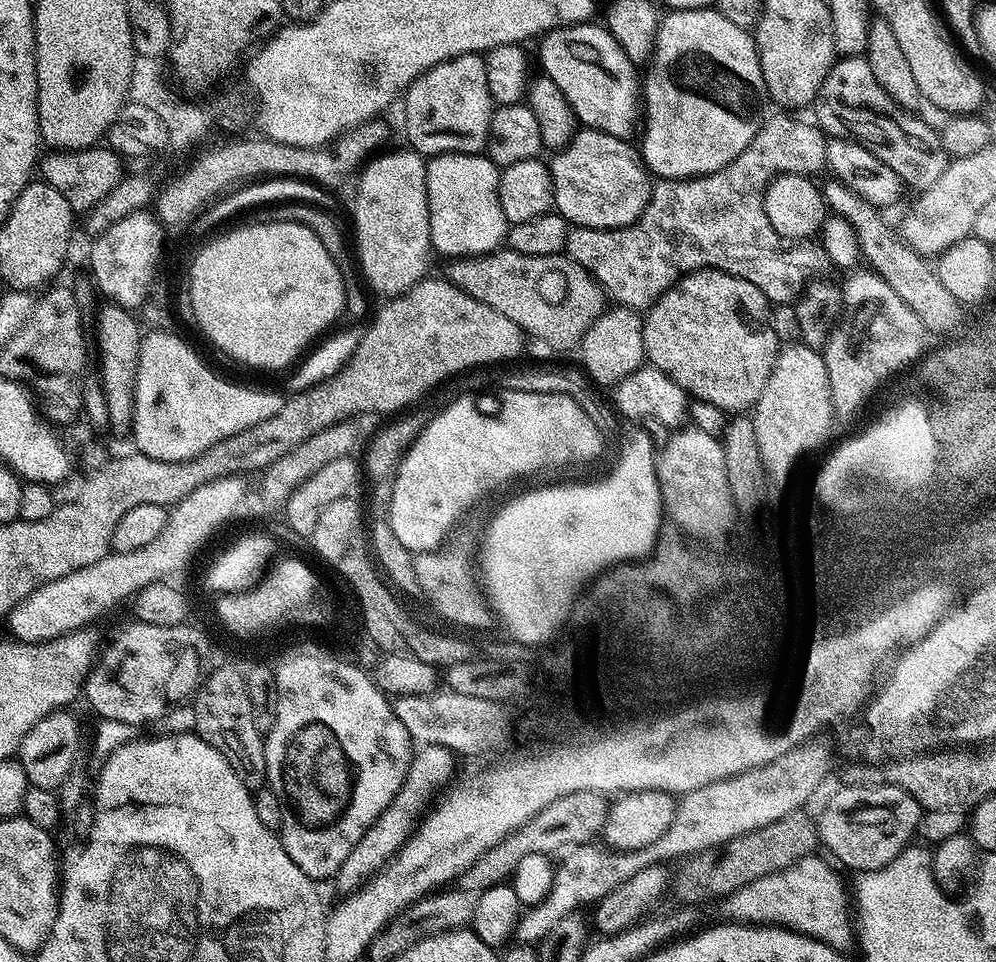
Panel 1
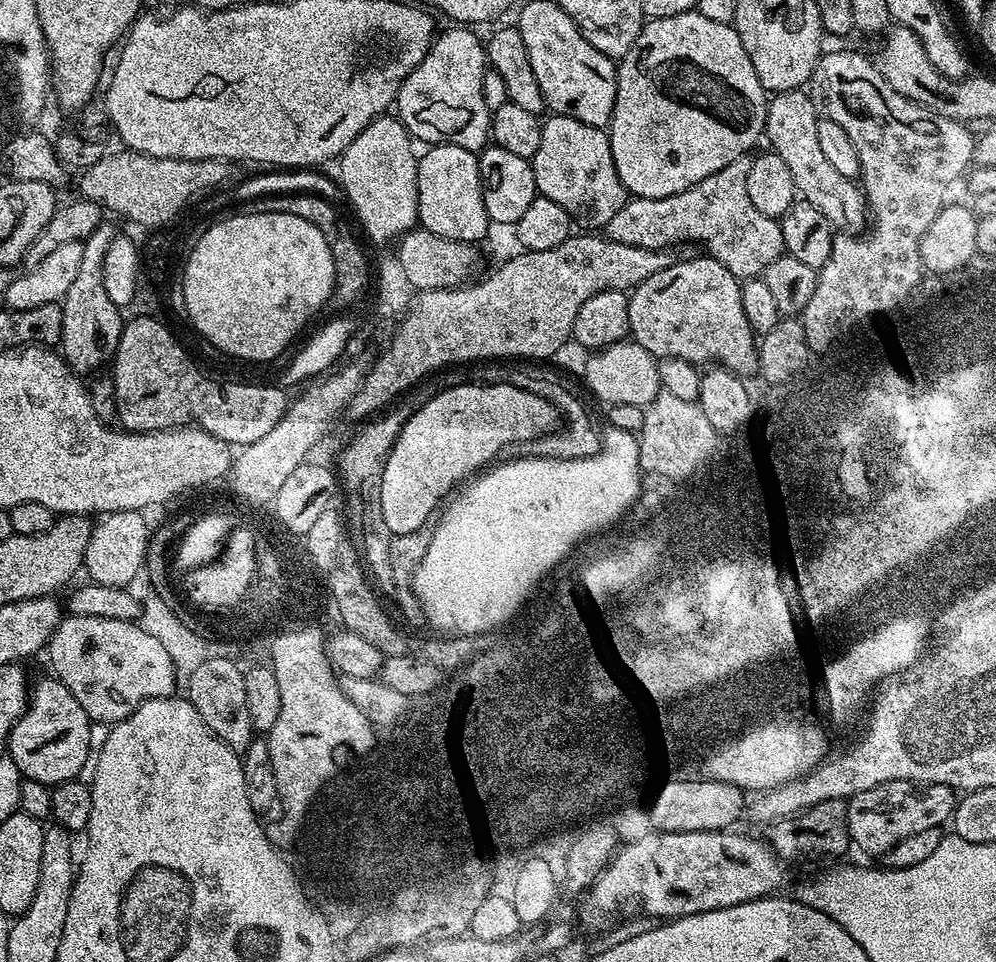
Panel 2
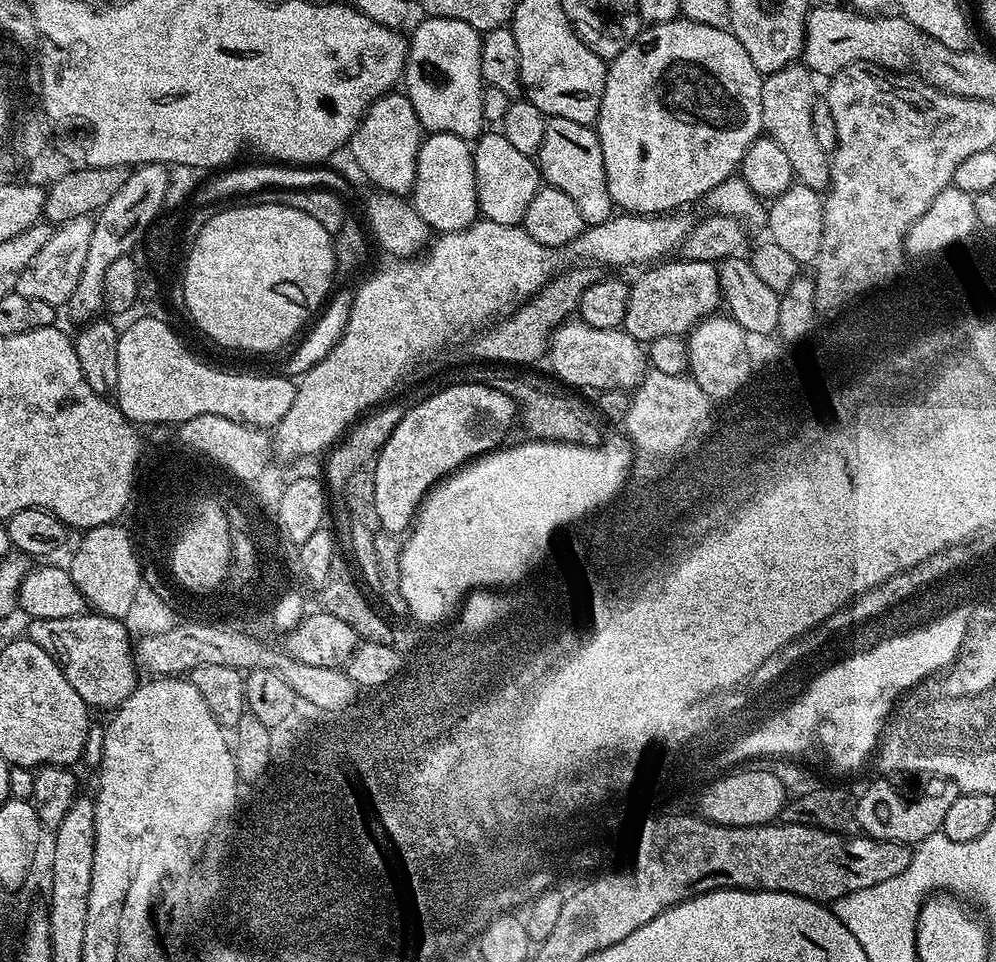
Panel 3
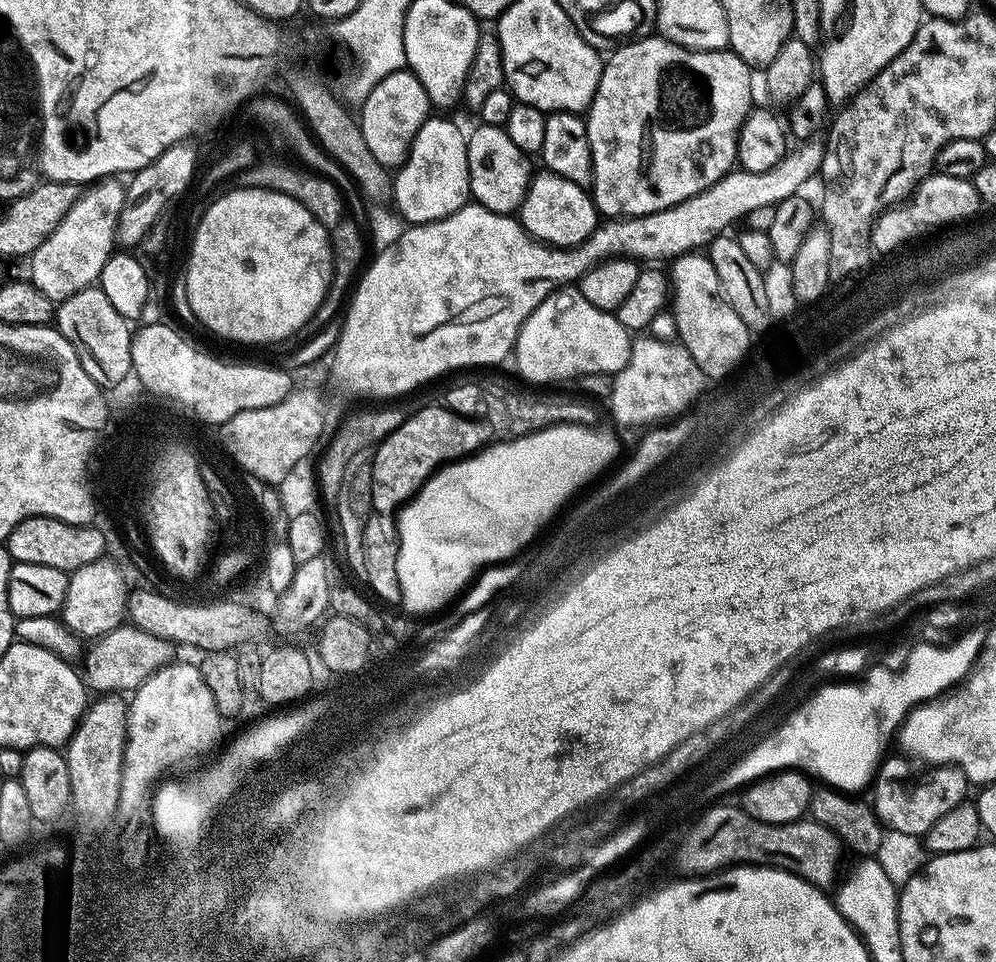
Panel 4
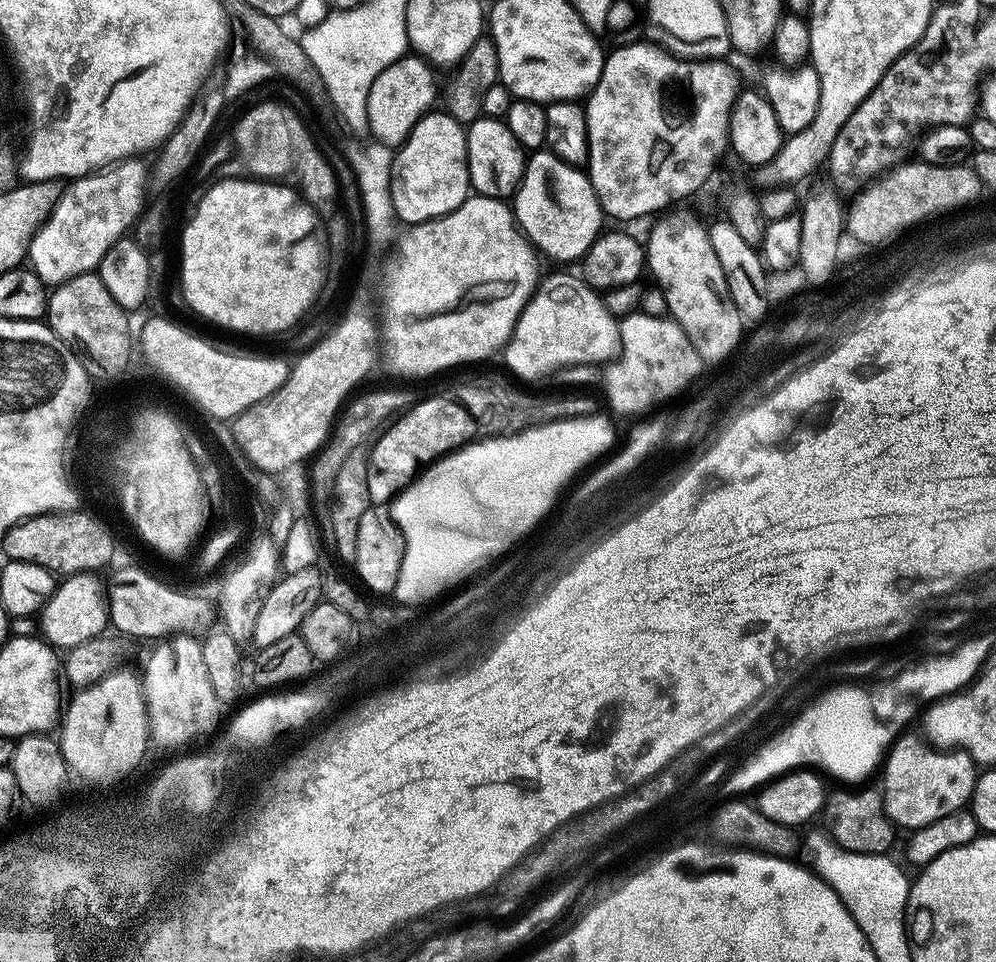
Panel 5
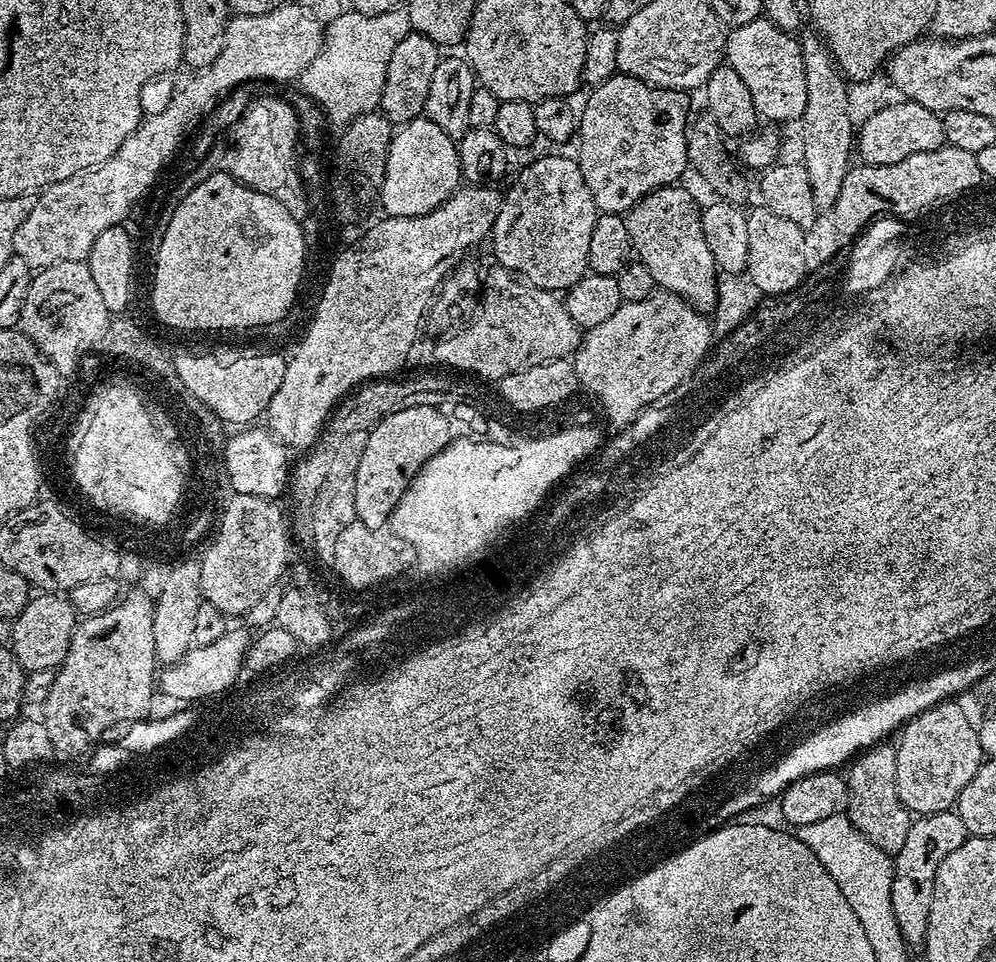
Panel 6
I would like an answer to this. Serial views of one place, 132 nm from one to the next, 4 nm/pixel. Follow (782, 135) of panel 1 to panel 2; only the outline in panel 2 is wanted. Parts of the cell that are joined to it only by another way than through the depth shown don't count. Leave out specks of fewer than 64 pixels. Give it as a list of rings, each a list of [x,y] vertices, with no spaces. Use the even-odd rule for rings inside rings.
[[[744,158],[730,162],[730,166],[710,174],[710,178],[698,182],[693,188],[666,198],[637,196],[625,199],[622,210],[618,210],[618,214],[614,214],[606,225],[607,239],[617,240],[626,246],[665,250],[675,249],[675,244],[701,244],[707,255],[722,261],[737,278],[756,278],[767,273],[771,265],[785,255],[786,247],[779,223],[773,217],[762,214],[762,210],[750,202],[750,190],[746,190],[748,165],[749,161]]]

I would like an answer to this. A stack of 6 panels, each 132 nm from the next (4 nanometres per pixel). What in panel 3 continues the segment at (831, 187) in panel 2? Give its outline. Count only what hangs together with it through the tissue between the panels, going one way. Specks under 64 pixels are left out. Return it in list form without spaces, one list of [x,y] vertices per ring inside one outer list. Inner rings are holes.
[[[802,64],[788,65],[764,76],[762,84],[762,122],[765,135],[778,142],[790,158],[793,177],[799,183],[823,193],[830,184],[830,156],[822,150],[815,137],[813,106],[817,94],[813,73]]]

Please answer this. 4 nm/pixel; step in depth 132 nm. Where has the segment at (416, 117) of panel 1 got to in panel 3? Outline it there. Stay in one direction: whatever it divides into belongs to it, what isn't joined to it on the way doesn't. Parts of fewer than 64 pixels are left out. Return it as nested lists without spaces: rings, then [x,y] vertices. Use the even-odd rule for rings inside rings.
[[[428,16],[413,30],[408,40],[408,60],[404,63],[402,77],[403,91],[414,106],[414,114],[418,114],[421,129],[429,133],[445,132],[469,142],[475,141],[485,131],[486,121],[482,114],[482,94],[485,90],[482,78],[482,46],[481,33],[474,26],[462,22],[458,18],[442,18]]]

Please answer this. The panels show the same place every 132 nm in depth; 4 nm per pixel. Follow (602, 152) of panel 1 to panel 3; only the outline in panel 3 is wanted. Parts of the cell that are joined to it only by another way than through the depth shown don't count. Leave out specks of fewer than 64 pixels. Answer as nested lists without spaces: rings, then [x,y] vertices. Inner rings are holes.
[[[549,116],[546,134],[542,137],[538,167],[547,187],[562,190],[562,194],[567,194],[574,201],[585,225],[601,224],[614,215],[614,205],[606,182],[606,162],[602,158],[600,137],[595,127],[570,122],[570,118]]]

